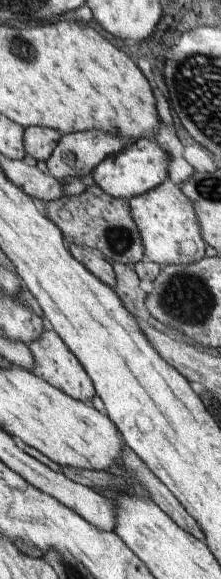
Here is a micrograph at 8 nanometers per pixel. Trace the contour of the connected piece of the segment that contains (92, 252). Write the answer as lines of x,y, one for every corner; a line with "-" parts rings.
71,245
67,249
75,257
75,260
83,264
95,278
98,278
103,284
110,286
114,290
117,284
116,274
113,265
101,251
77,245

